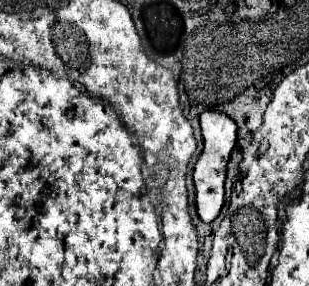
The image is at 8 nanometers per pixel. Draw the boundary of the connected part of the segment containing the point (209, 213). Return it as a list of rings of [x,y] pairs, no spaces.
[[[204,111],[200,115],[200,127],[204,137],[204,149],[194,165],[194,187],[196,187],[196,211],[204,223],[216,219],[224,205],[224,179],[230,153],[236,145],[236,123],[218,111]]]

